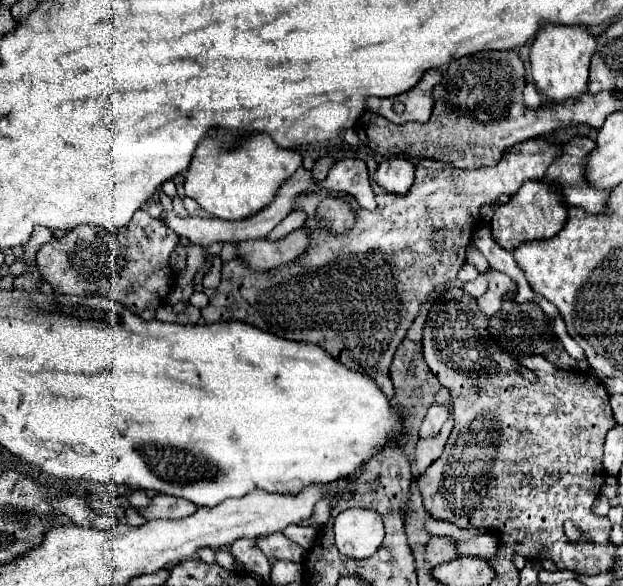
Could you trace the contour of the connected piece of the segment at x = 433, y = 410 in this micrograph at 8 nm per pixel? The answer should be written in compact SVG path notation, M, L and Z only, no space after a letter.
M432 404L428 408L428 414L420 426L420 438L432 438L440 432L442 424L450 416L450 406L448 404Z

